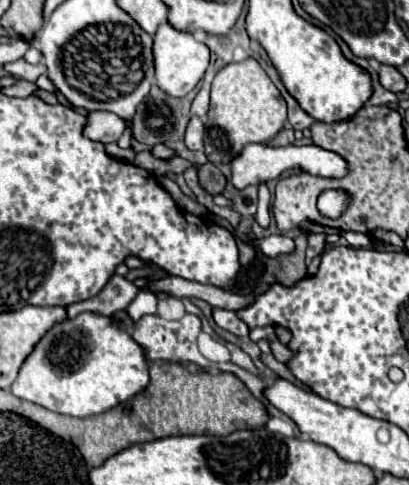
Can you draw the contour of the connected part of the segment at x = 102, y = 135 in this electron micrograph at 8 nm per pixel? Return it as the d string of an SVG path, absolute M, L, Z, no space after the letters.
M93 111L87 117L85 137L99 141L99 143L111 143L117 141L125 131L125 121L117 117L115 113L99 113Z

